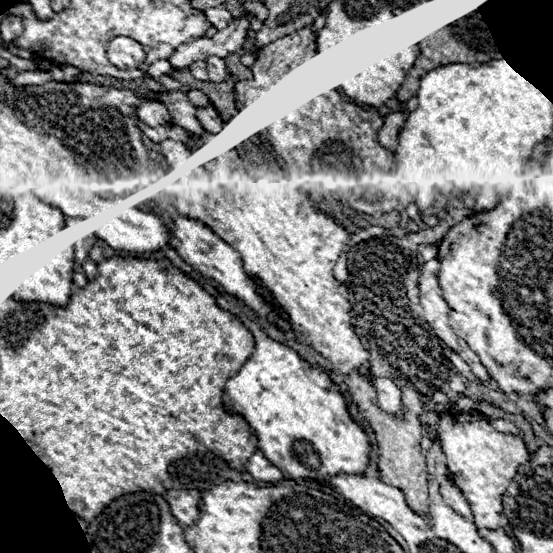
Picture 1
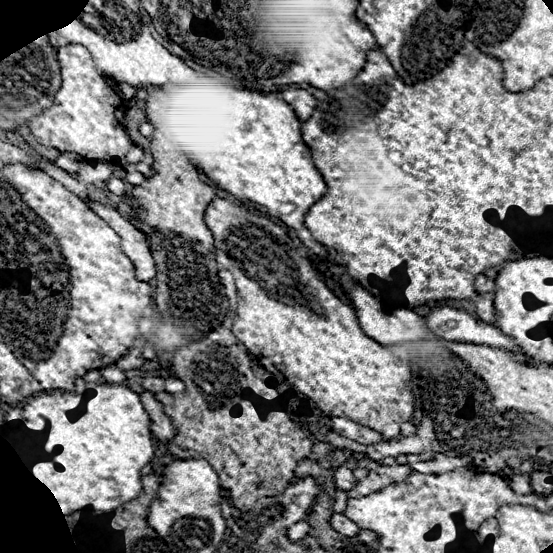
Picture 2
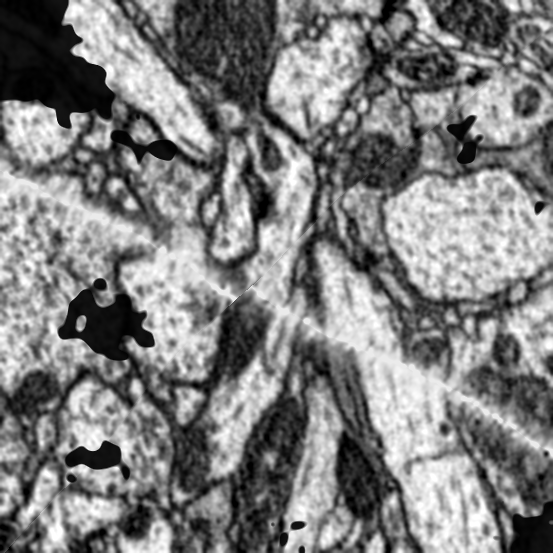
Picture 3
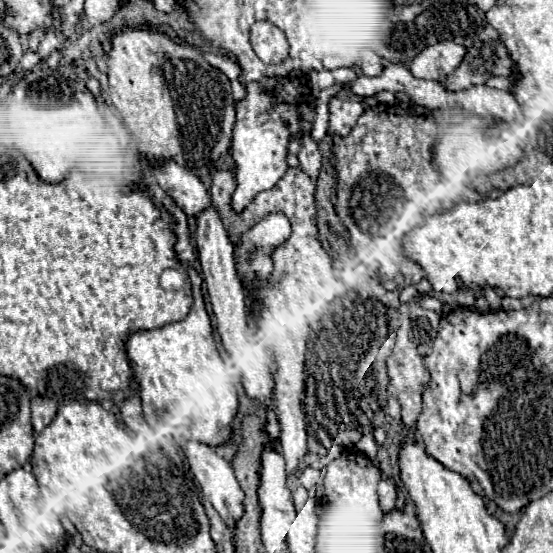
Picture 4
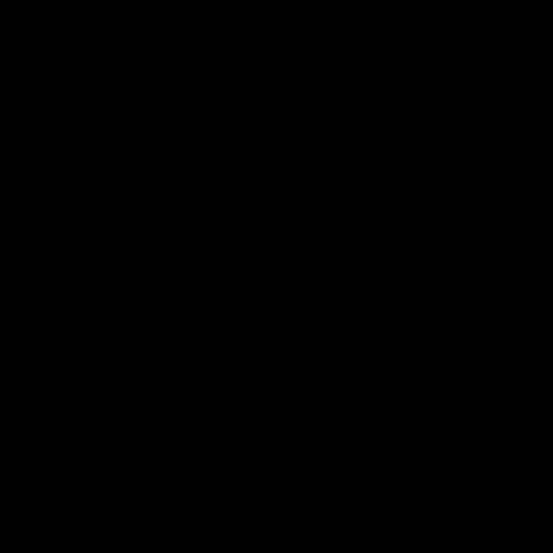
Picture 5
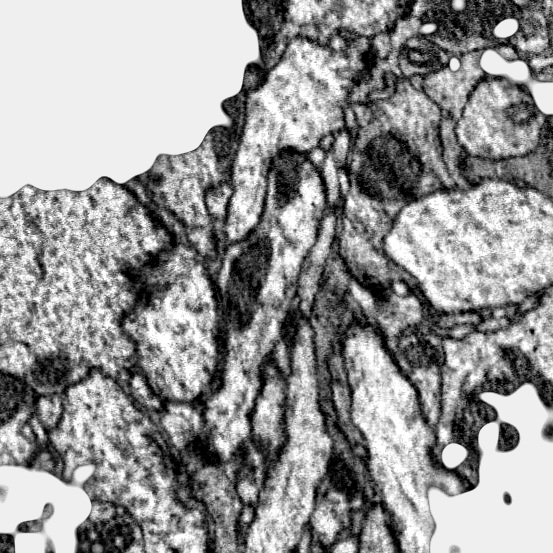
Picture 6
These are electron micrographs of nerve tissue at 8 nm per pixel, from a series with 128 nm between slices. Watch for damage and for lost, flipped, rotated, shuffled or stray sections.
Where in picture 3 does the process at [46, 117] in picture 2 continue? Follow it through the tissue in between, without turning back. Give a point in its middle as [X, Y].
[335, 531]

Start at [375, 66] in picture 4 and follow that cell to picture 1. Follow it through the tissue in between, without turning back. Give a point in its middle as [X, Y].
[220, 17]

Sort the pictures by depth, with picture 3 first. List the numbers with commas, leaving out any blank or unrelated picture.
3, 6, 4, 1, 2

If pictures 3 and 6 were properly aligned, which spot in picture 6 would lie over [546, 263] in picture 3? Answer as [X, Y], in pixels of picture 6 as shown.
[546, 274]

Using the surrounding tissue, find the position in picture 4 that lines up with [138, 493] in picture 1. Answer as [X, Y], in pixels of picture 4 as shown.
[19, 374]

